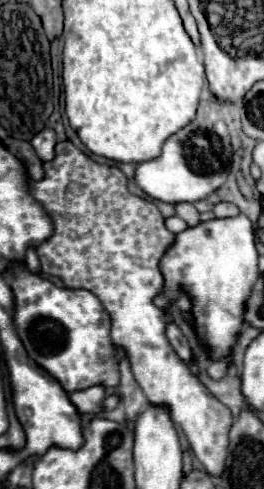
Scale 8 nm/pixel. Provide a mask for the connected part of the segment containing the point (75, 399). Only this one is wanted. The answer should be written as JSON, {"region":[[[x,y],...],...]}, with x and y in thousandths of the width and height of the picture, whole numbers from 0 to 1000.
{"region":[[[383,785],[261,806],[261,818],[277,822],[277,830],[299,843],[337,843],[337,847],[360,847],[360,843],[383,838],[383,818],[390,814],[398,814],[398,793]]]}

